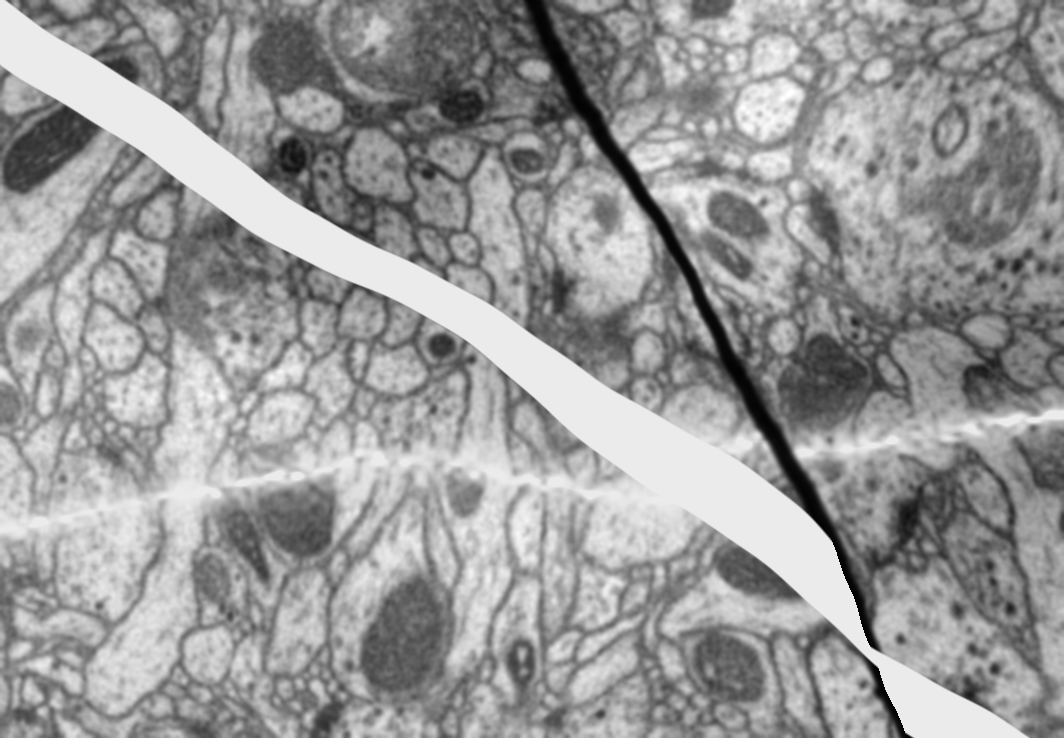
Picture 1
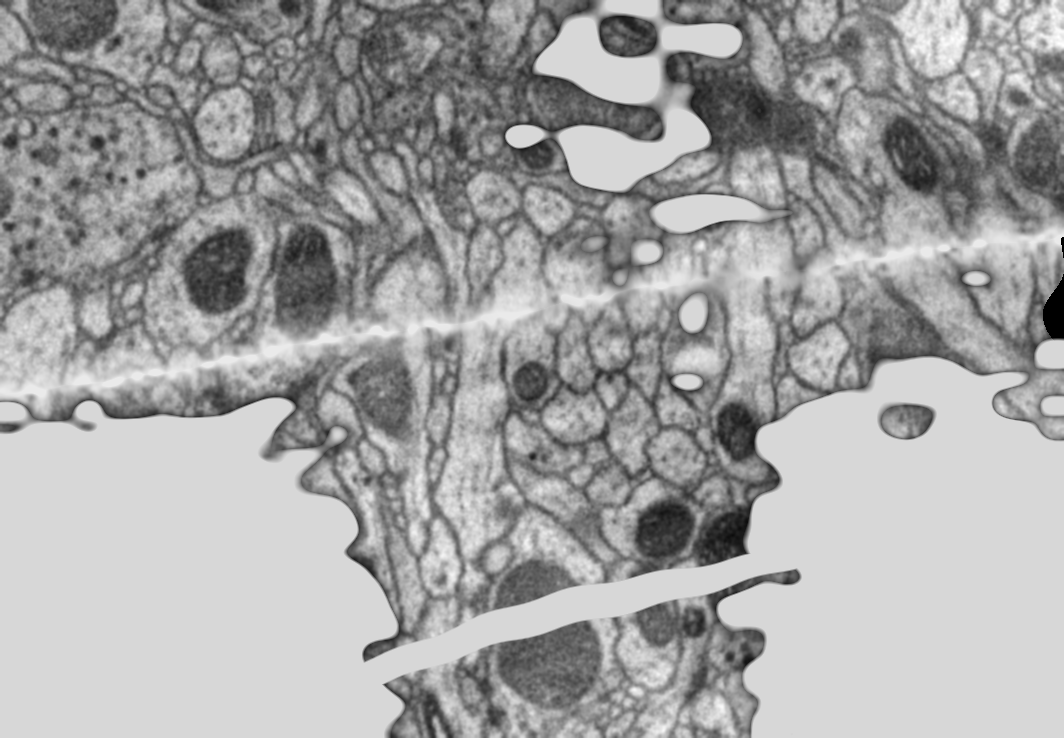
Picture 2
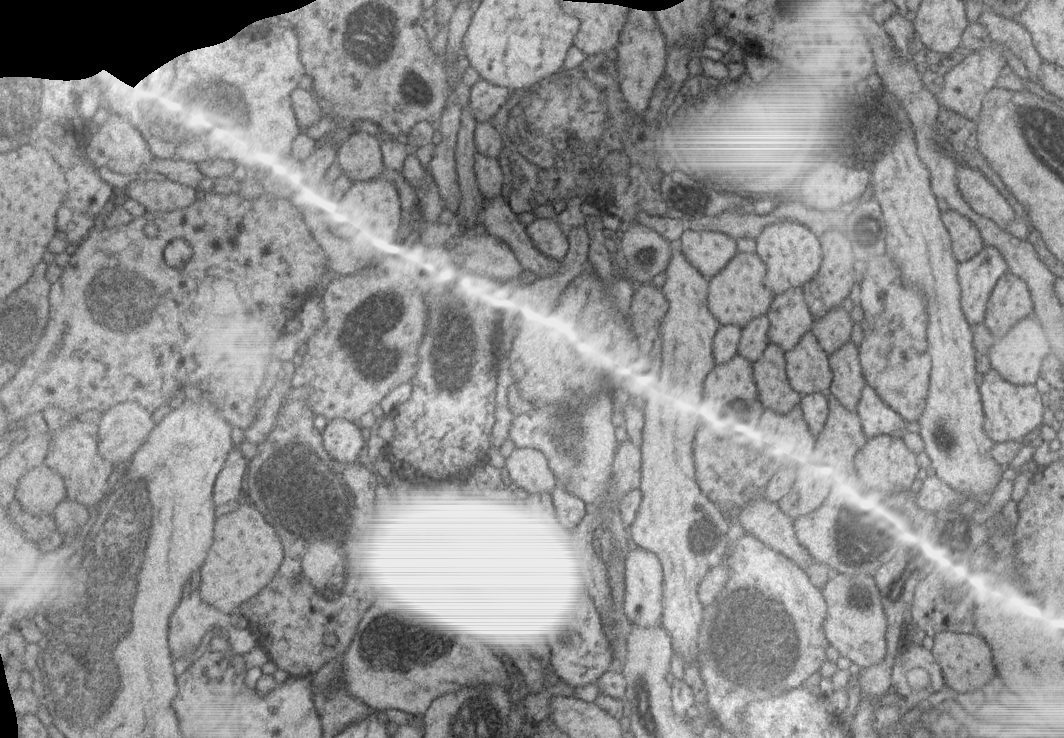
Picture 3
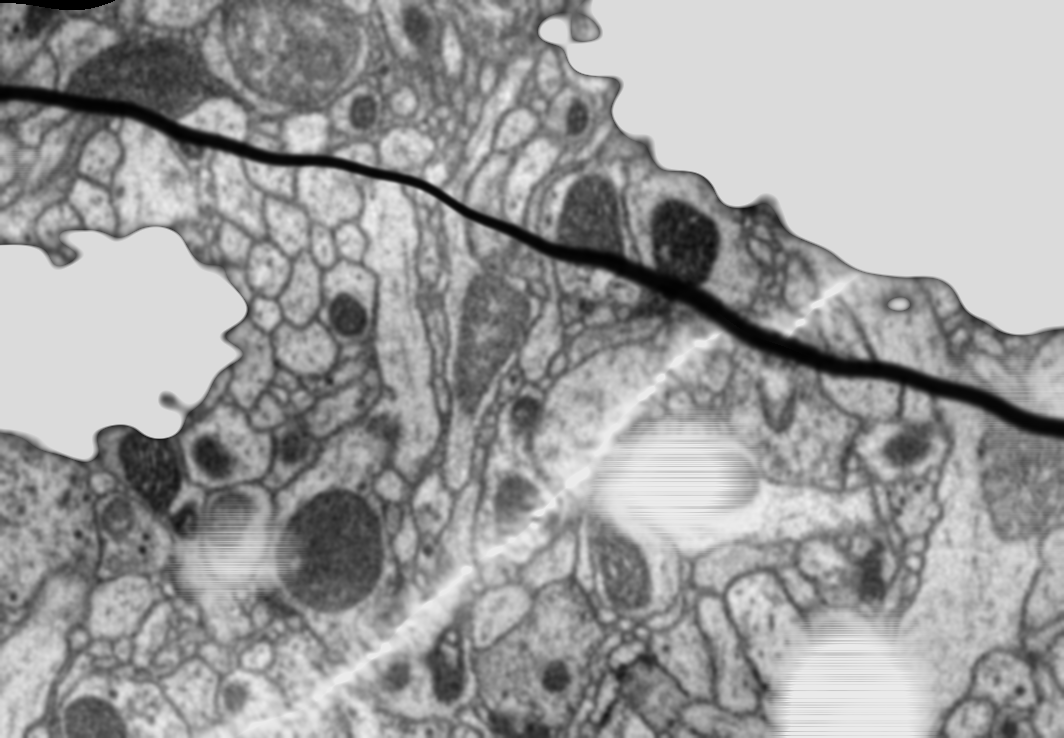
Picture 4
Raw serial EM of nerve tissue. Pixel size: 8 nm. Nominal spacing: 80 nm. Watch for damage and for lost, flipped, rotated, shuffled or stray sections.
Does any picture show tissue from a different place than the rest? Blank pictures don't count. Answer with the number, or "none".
none

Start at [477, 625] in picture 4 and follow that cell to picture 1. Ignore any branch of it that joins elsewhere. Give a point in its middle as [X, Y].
[619, 659]

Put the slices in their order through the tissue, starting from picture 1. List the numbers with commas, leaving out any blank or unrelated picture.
1, 3, 2, 4

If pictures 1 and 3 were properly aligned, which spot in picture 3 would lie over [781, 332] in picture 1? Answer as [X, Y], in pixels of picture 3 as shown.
[344, 435]

